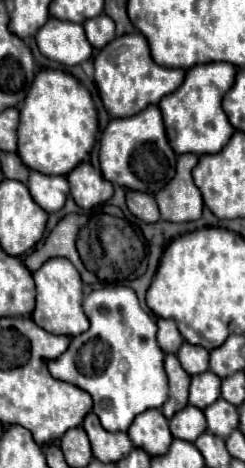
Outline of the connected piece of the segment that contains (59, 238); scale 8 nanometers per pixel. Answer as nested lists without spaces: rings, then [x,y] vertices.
[[[68,214],[68,216],[64,216],[58,222],[58,226],[50,232],[50,236],[46,238],[46,242],[40,248],[36,248],[26,258],[26,262],[24,262],[26,268],[30,272],[36,272],[46,260],[50,260],[54,256],[62,256],[62,258],[68,258],[76,266],[76,270],[80,272],[80,276],[82,276],[82,280],[84,280],[86,286],[94,284],[96,276],[84,268],[84,264],[82,264],[82,260],[78,256],[78,250],[76,250],[78,232],[80,232],[80,228],[86,226],[86,222],[88,222],[88,218],[82,216],[82,214]]]

